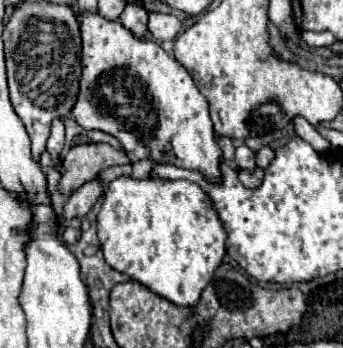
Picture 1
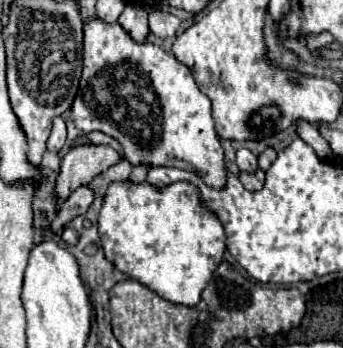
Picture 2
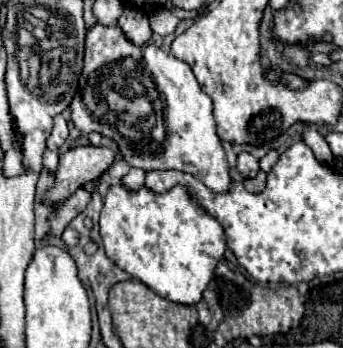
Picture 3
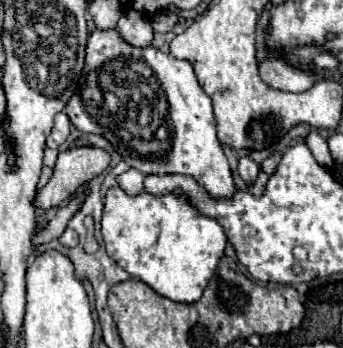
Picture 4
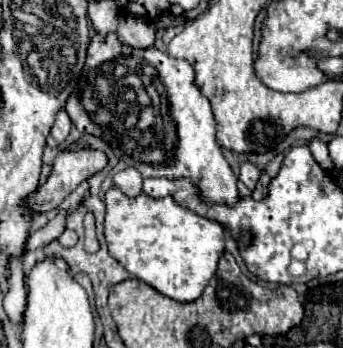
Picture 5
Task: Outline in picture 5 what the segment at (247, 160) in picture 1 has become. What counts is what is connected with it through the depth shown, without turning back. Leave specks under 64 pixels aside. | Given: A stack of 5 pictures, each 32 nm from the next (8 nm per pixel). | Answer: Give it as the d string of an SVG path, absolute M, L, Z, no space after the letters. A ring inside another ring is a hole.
M244 162L242 168L240 168L240 180L244 182L244 186L246 186L248 190L254 190L258 178L260 178L260 170L258 170L254 164Z

